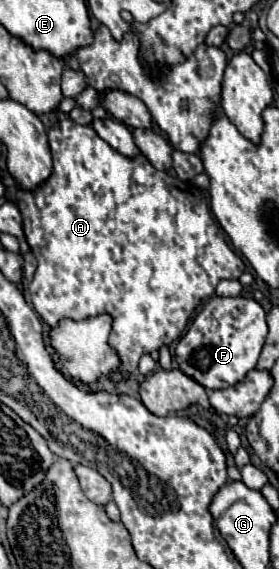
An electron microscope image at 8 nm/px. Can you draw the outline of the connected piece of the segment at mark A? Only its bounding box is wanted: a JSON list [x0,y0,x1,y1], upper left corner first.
[17,118,245,382]

